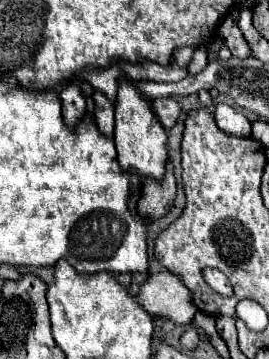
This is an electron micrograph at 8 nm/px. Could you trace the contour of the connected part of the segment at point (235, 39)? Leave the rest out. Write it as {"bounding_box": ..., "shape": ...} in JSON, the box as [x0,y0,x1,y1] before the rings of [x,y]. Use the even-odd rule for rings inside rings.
{"bounding_box":[220,17,250,59],"shape":[[[226,17],[220,25],[220,35],[226,39],[230,51],[234,57],[238,59],[244,59],[244,57],[250,57],[250,47],[242,35],[242,31],[234,25],[234,21],[230,17]]]}

